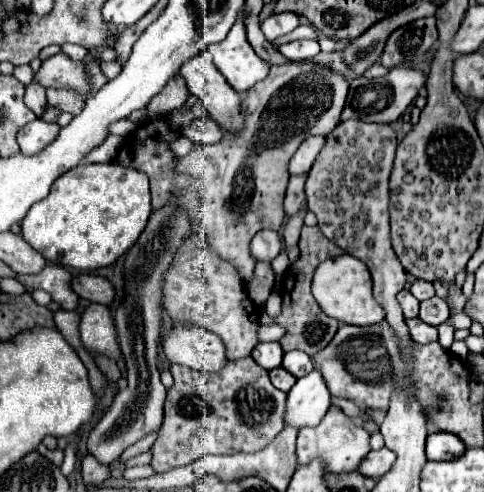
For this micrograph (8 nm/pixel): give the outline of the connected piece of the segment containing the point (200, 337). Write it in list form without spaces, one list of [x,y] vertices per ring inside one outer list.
[[[174,324],[174,328],[164,334],[162,348],[172,364],[202,372],[220,372],[228,362],[222,340],[212,332],[204,332],[204,328]]]

